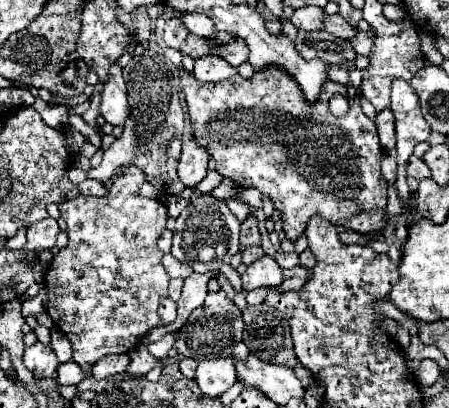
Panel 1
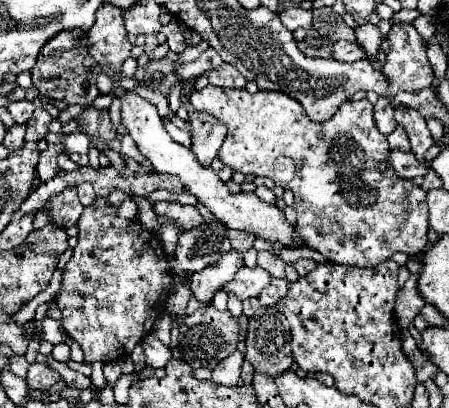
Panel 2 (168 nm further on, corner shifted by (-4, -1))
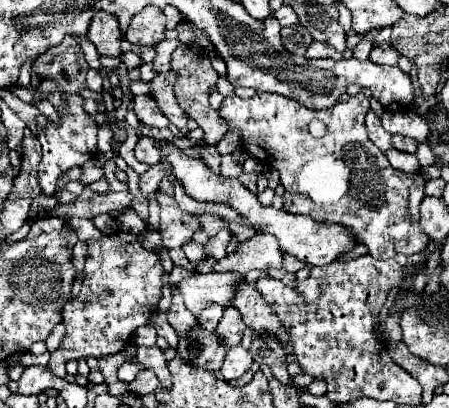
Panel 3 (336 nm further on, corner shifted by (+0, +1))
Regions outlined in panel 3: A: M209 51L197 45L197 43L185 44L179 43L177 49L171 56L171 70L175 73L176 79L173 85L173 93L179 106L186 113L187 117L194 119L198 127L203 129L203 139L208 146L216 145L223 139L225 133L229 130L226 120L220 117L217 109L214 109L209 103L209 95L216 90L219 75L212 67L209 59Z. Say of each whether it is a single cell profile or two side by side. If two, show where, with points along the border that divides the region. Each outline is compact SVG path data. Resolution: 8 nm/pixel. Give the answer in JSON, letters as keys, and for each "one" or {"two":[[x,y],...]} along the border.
{"A":"one"}

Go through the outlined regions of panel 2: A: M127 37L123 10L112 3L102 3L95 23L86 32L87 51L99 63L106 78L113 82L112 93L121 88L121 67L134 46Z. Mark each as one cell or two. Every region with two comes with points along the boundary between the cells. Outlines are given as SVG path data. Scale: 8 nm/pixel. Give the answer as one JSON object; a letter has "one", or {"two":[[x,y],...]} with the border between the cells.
{"A":"one"}

